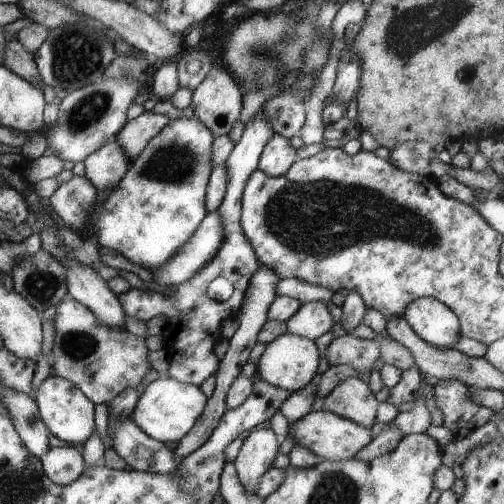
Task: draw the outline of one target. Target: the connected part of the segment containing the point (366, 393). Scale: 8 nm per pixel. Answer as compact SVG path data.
M350 376L323 397L323 410L351 420L363 428L371 428L375 424L377 403L367 383L359 377Z

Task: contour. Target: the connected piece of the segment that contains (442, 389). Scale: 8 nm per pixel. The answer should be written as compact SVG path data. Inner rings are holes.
M436 380L433 398L442 414L443 426L456 437L467 436L473 429L478 429L487 420L491 420L494 414L490 408L471 402L469 387L459 380Z

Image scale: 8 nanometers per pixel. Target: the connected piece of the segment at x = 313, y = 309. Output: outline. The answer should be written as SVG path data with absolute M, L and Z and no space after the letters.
M320 301L301 303L299 310L286 320L286 332L309 340L315 340L333 326L329 310Z

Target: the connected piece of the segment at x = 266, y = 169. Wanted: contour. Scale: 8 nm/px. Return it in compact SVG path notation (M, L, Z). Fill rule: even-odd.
M277 133L267 138L257 163L257 169L261 170L265 176L271 176L271 178L283 176L297 159L289 139Z

